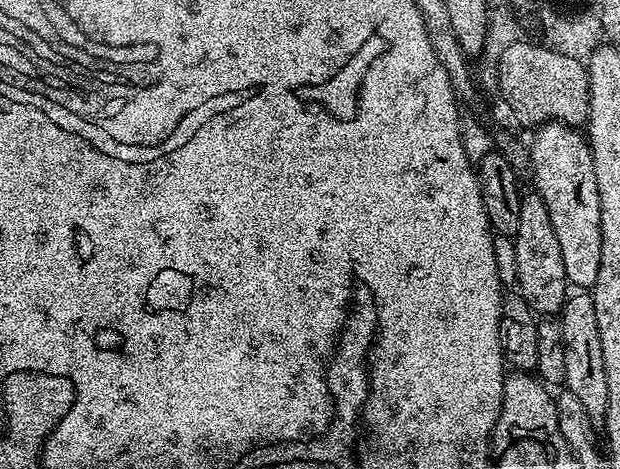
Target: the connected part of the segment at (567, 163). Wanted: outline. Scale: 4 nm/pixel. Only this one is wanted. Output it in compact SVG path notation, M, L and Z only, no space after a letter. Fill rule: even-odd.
M551 122L543 124L533 133L534 144L529 145L530 167L534 172L533 191L548 206L548 215L552 217L552 227L556 229L556 239L560 242L560 254L564 258L564 274L575 289L593 289L600 274L600 250L602 249L602 223L600 222L600 190L596 182L596 166L592 158L589 139L582 136L577 127Z

